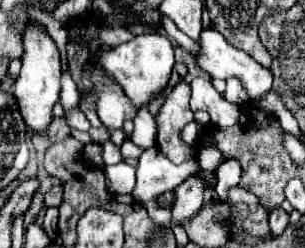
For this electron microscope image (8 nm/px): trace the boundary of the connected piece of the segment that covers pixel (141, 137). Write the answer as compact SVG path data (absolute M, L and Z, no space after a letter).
M145 106L143 110L137 112L137 116L133 118L133 134L129 136L133 144L141 146L141 148L151 148L155 146L155 138L157 138L157 124L155 118L149 114L149 108Z

